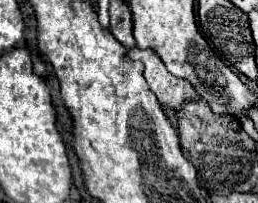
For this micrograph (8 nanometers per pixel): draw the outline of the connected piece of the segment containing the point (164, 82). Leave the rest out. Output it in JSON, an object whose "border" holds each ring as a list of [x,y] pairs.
{"border":[[[131,47],[131,49],[127,49],[125,57],[145,65],[145,79],[149,83],[149,89],[157,95],[157,99],[163,107],[169,107],[177,113],[181,109],[181,105],[195,101],[199,97],[199,93],[195,91],[195,87],[191,83],[187,83],[185,79],[179,79],[167,71],[165,63],[155,53],[155,49]]]}

